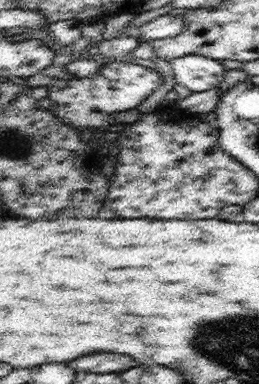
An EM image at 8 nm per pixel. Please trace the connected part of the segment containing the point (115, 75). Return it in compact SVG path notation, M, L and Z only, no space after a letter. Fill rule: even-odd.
M116 62L106 64L106 68L98 76L82 78L76 75L72 80L58 80L50 84L50 97L56 101L54 111L68 123L83 127L109 130L116 122L116 114L138 108L150 94L154 94L160 86L166 85L164 73L158 68L148 68L132 62Z

